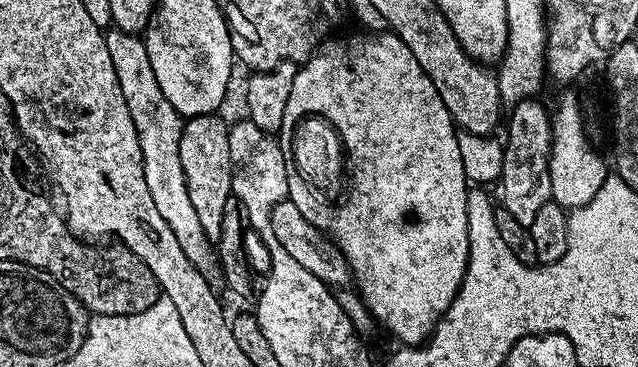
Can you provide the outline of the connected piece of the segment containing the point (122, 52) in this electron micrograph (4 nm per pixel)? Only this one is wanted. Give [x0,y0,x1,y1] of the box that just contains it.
[104,30,218,281]

